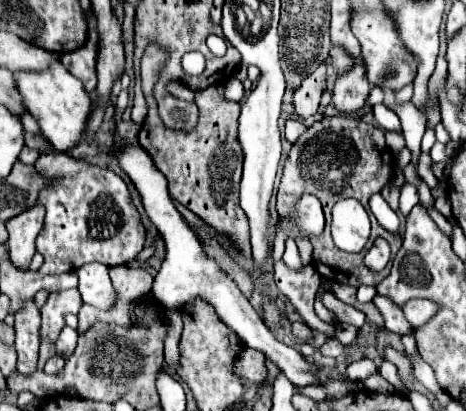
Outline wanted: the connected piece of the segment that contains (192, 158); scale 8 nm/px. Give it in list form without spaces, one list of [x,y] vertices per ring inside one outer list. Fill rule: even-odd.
[[[208,86],[204,90],[194,92],[194,102],[200,108],[200,118],[192,132],[168,130],[158,118],[154,96],[150,100],[146,96],[148,114],[138,132],[138,144],[150,154],[156,168],[166,176],[170,196],[194,214],[198,214],[212,228],[230,234],[244,258],[250,260],[252,256],[248,218],[238,204],[238,188],[242,176],[242,148],[238,142],[240,104],[224,98],[224,86]]]

